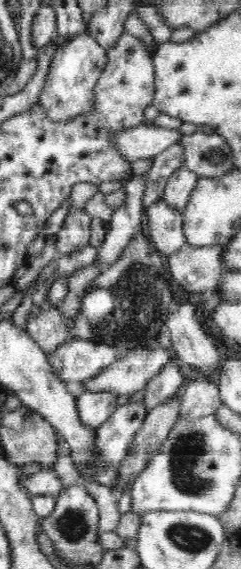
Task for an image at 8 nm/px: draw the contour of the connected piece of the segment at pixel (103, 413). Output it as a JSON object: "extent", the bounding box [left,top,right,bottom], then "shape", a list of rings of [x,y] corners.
{"extent":[76,391,117,427],"shape":[[[87,391],[76,398],[76,407],[80,421],[85,426],[98,427],[109,420],[115,412],[117,396],[112,392]]]}

